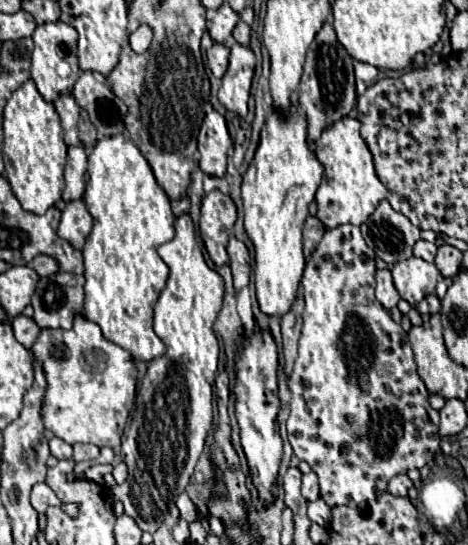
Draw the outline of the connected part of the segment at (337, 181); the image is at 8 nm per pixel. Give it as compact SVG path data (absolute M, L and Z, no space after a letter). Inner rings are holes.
M345 117L331 129L327 129L317 141L315 141L315 155L319 163L323 165L323 181L317 189L317 217L325 223L325 227L337 227L343 223L361 225L369 219L373 209L379 205L381 199L385 199L385 185L377 179L373 169L373 157L365 145L365 141L359 135L361 123L357 119Z

